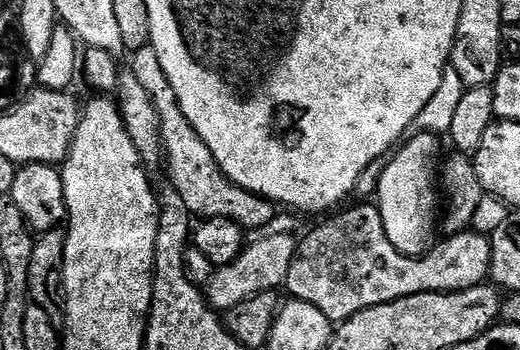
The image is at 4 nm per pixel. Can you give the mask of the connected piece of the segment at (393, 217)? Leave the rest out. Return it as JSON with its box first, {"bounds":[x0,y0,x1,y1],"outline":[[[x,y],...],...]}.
{"bounds":[375,133,443,257],"outline":[[[421,133],[418,137],[412,137],[410,136],[384,162],[384,165],[386,164],[385,170],[382,171],[381,178],[377,181],[377,198],[375,198],[375,204],[381,211],[381,218],[387,231],[387,239],[391,239],[394,247],[408,257],[424,257],[438,240],[439,209],[437,213],[437,201],[439,205],[439,170],[443,165],[443,156],[441,157],[441,141],[435,134]]]}

